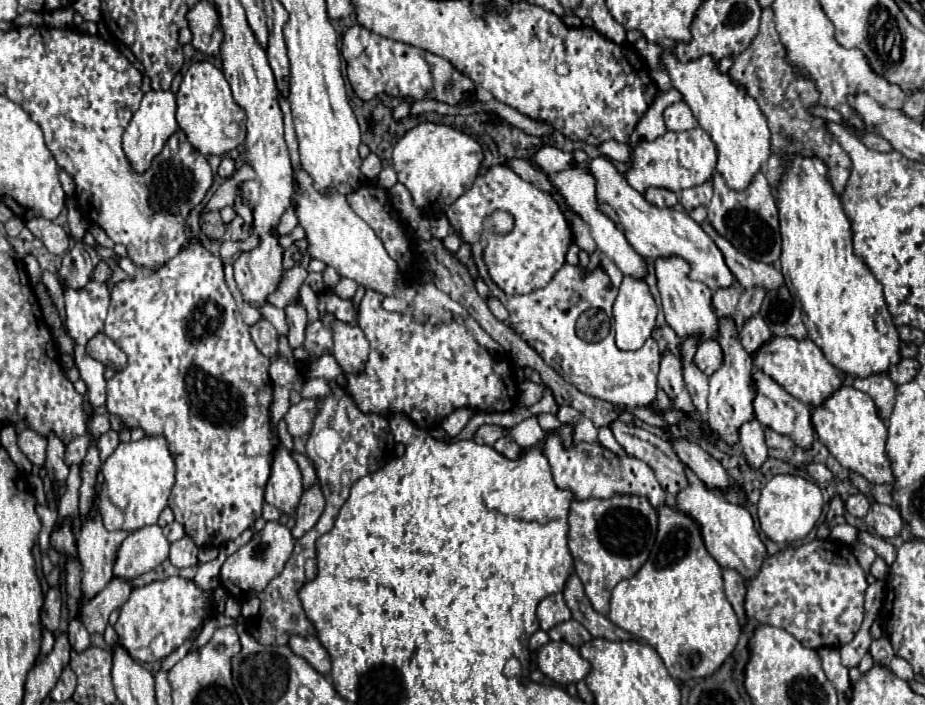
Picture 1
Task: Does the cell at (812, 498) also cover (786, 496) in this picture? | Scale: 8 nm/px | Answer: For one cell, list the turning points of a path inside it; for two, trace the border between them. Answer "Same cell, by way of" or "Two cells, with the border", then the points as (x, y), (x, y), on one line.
Same cell, by way of (798, 496)

